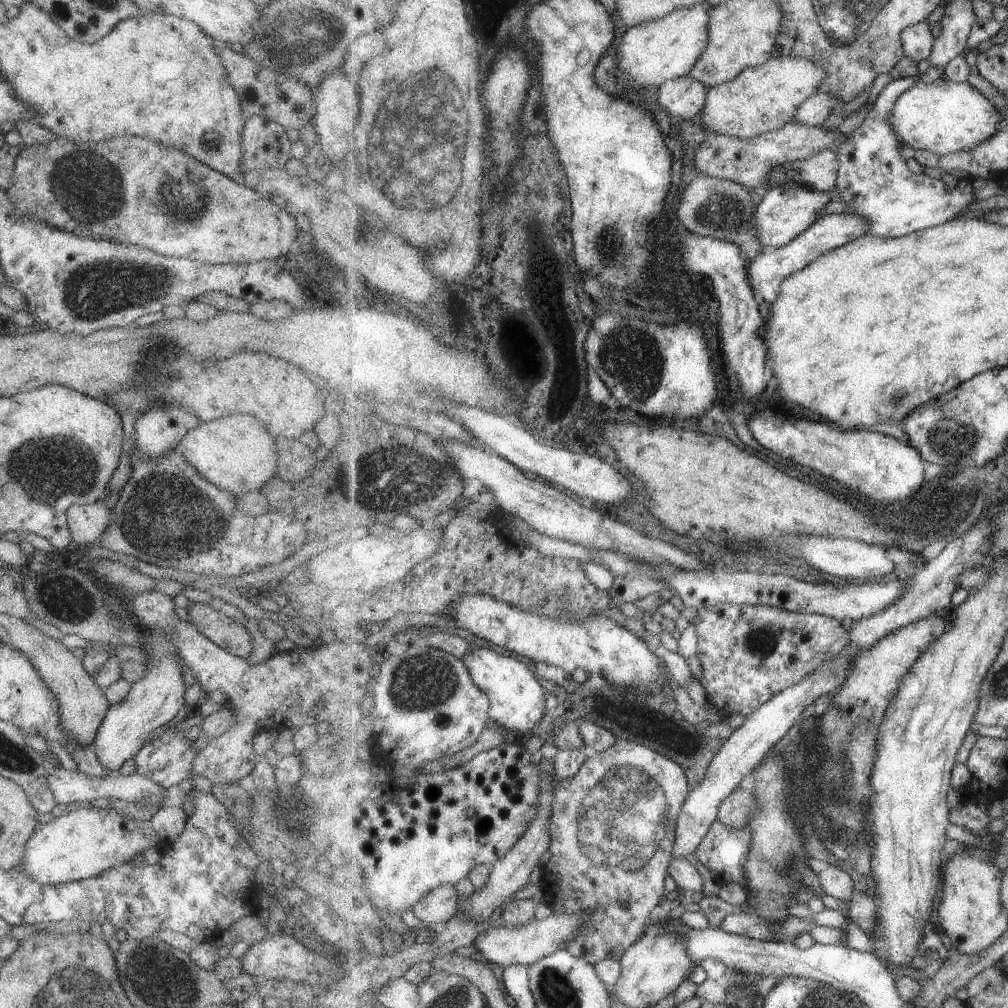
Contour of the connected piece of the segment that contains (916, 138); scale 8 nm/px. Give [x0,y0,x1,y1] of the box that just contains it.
[889,77,1002,156]

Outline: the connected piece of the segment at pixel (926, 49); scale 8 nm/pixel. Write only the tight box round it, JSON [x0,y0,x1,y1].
[901,21,935,63]

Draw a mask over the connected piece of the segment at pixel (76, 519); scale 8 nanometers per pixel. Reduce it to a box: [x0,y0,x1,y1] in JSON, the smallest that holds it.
[66,498,113,547]

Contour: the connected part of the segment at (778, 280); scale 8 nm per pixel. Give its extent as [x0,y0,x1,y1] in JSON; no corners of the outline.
[747,213,871,302]

